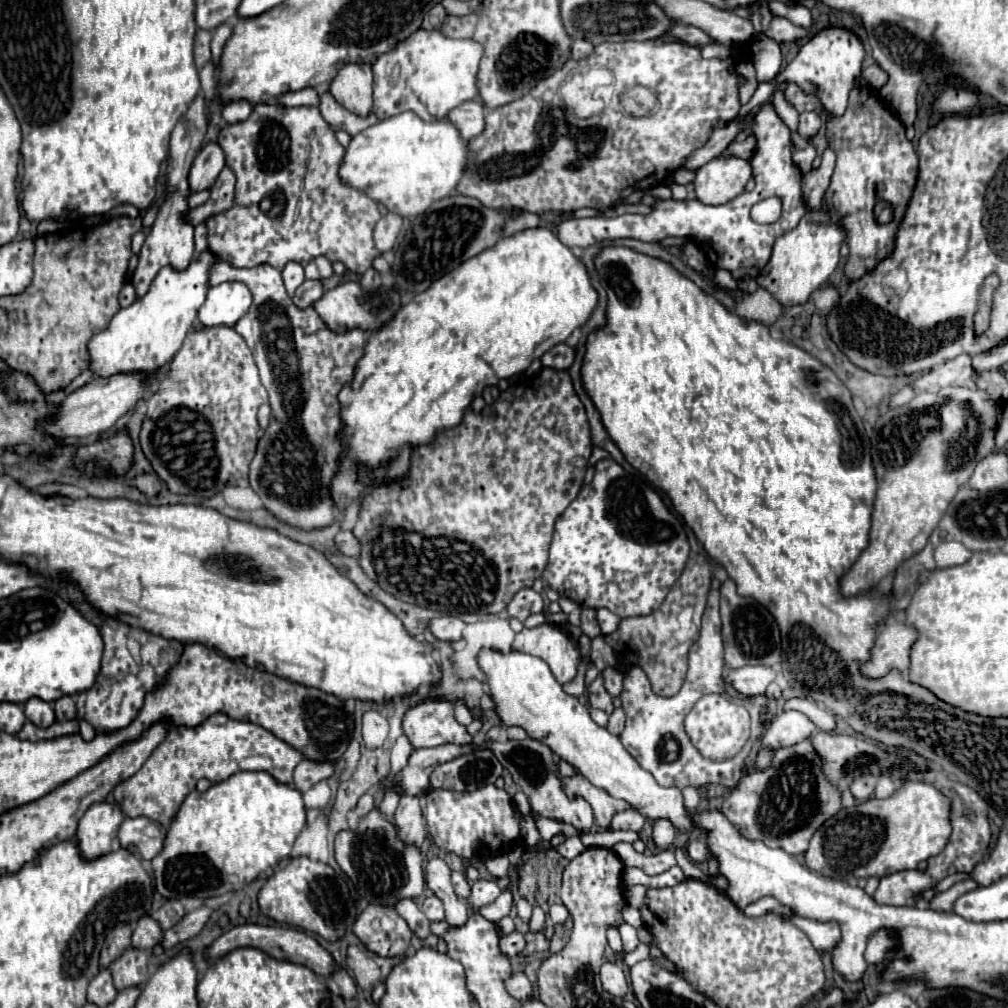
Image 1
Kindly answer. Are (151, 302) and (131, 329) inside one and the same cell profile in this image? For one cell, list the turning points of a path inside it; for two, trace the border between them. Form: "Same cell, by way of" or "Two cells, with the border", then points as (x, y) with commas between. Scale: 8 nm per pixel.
Same cell, by way of (144, 316)

